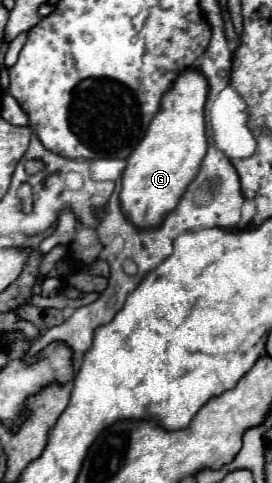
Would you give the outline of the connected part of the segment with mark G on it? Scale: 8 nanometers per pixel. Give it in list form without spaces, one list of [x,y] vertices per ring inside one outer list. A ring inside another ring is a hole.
[[[188,67],[180,71],[172,87],[164,93],[160,111],[154,115],[144,139],[128,157],[128,165],[122,173],[120,203],[136,227],[148,229],[160,225],[164,213],[178,205],[184,189],[192,177],[196,177],[200,161],[208,149],[204,125],[204,103],[208,91],[208,81],[198,69]]]

